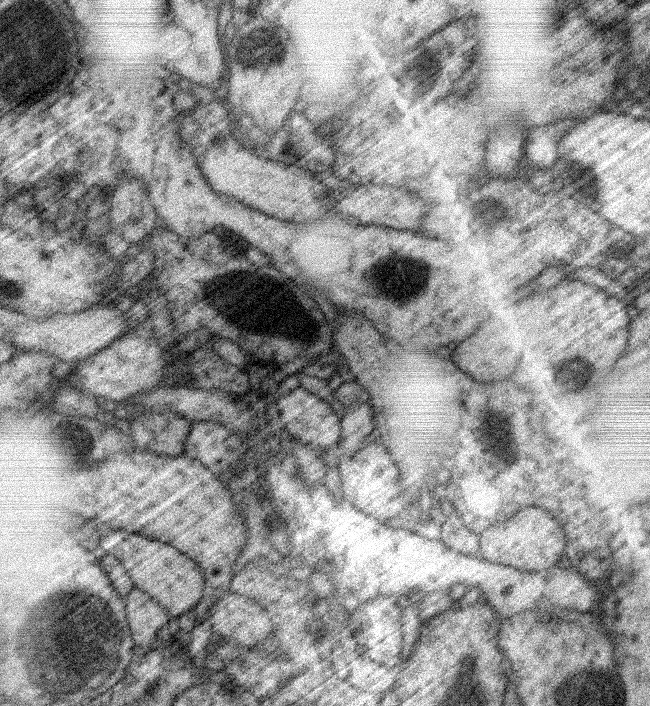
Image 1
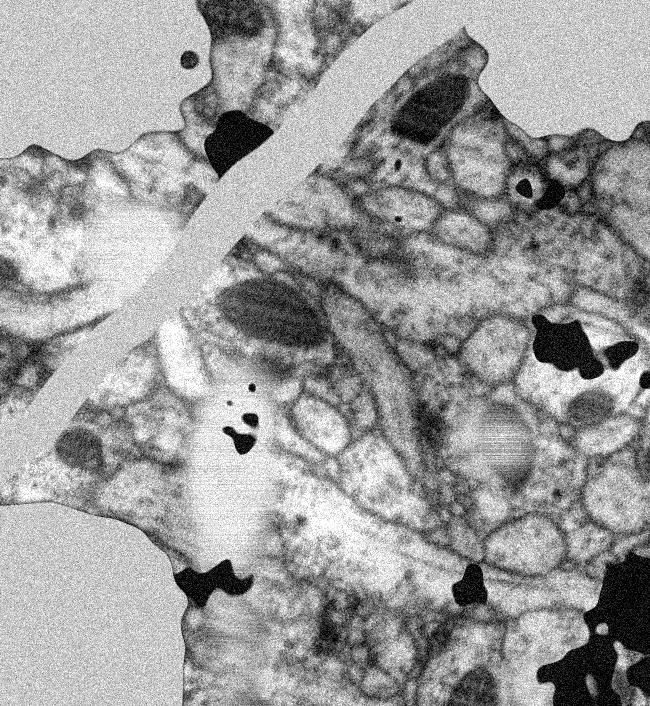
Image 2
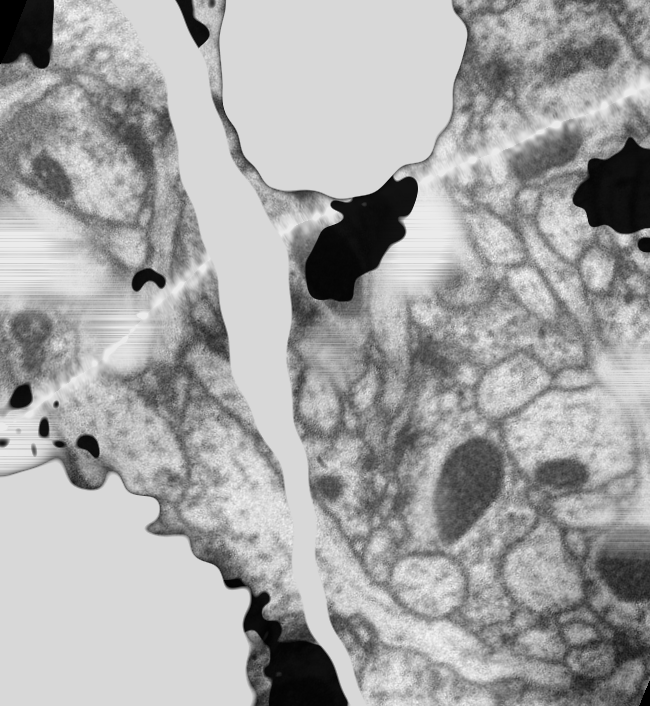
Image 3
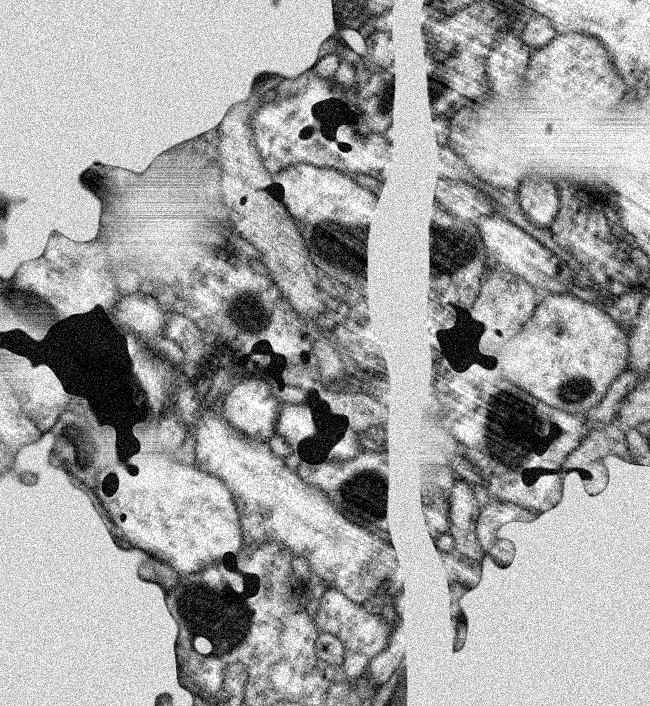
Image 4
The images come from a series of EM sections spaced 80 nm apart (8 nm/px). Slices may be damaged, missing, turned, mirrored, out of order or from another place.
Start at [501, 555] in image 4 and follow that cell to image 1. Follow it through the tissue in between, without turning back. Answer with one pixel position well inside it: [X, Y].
[532, 541]

